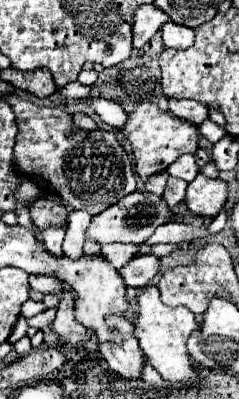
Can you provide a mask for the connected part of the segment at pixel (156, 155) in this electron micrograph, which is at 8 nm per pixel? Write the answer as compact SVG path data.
M142 102L136 106L124 106L124 110L128 112L130 118L128 118L128 124L122 128L122 132L128 136L128 140L132 144L136 172L142 182L146 182L148 176L152 176L152 174L166 170L180 154L196 152L198 136L200 136L196 124L178 120L178 118L170 116L168 112L160 112L160 108L150 102Z

